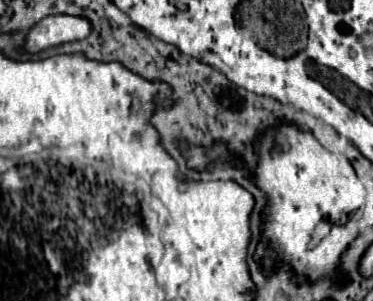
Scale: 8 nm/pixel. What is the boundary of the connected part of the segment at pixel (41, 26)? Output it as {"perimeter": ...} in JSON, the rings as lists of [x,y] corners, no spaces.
{"perimeter":[[[46,16],[34,24],[26,36],[26,50],[36,54],[50,46],[84,40],[92,32],[92,24],[84,16]]]}

